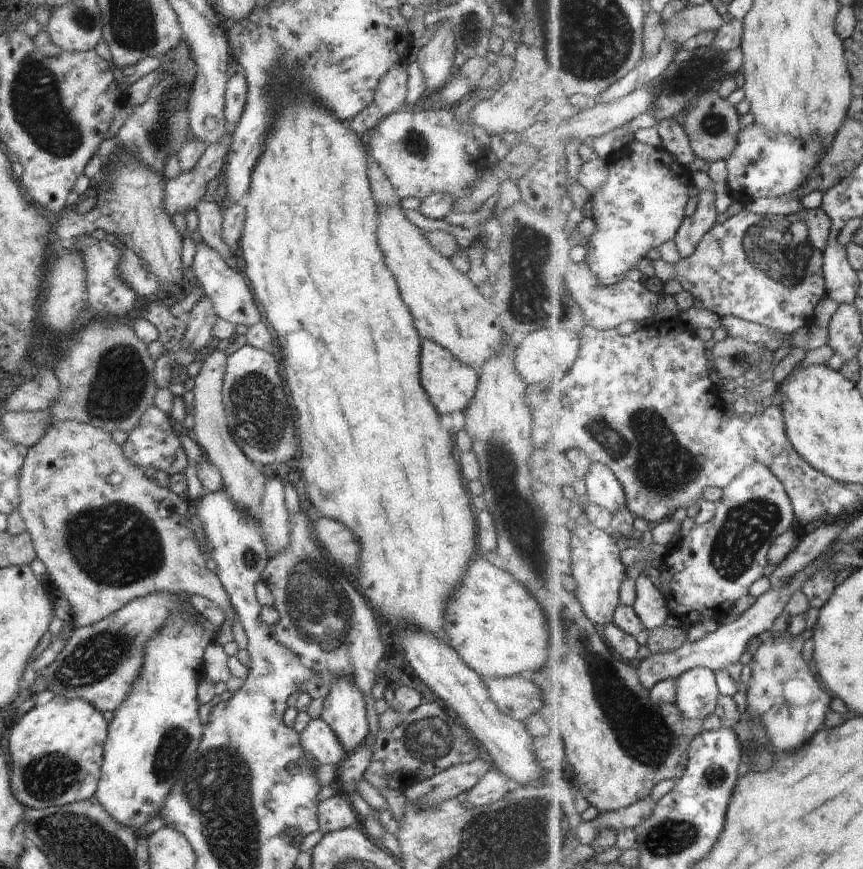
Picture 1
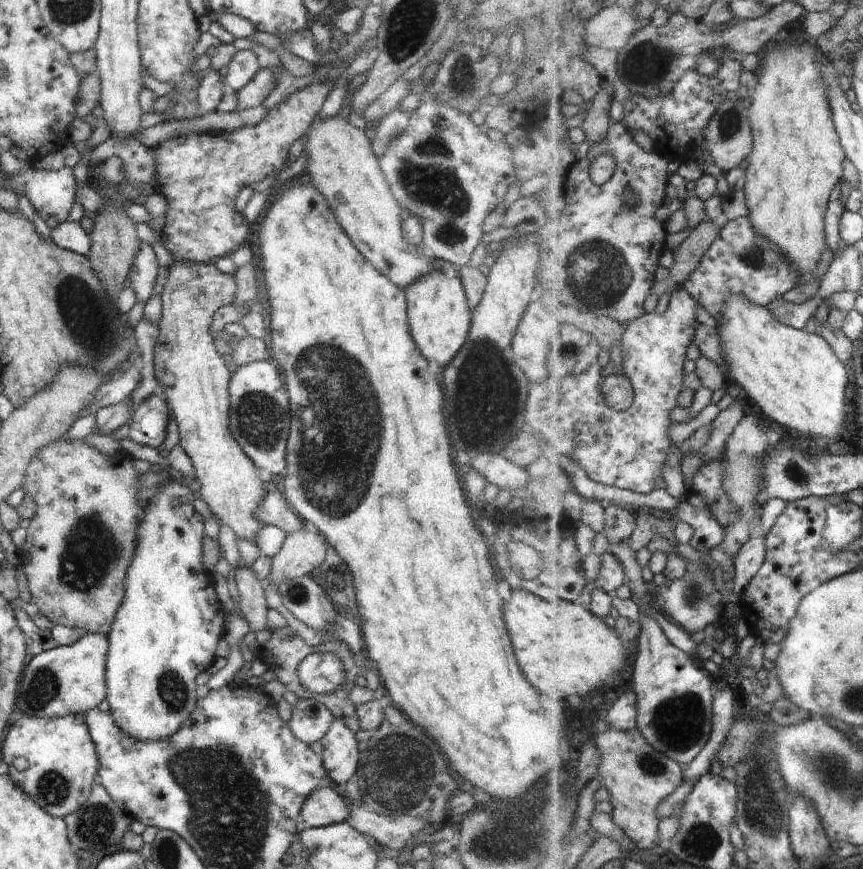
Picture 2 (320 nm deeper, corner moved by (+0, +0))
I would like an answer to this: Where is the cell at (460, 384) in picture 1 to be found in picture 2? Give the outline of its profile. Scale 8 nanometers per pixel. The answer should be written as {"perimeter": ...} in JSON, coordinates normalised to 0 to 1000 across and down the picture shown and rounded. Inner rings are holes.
{"perimeter":[[[508,299],[508,308],[501,311],[501,315],[484,320],[484,325],[467,331],[473,352],[473,372],[475,384],[487,400],[489,410],[496,414],[503,414],[510,421],[519,421],[524,412],[528,412],[528,405],[538,398],[545,380],[546,357],[541,348],[540,338],[533,318],[524,304]]]}

